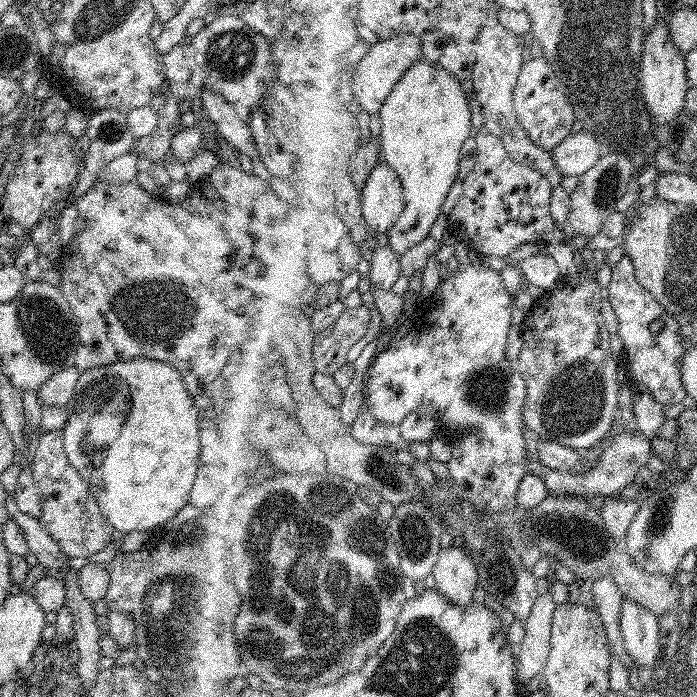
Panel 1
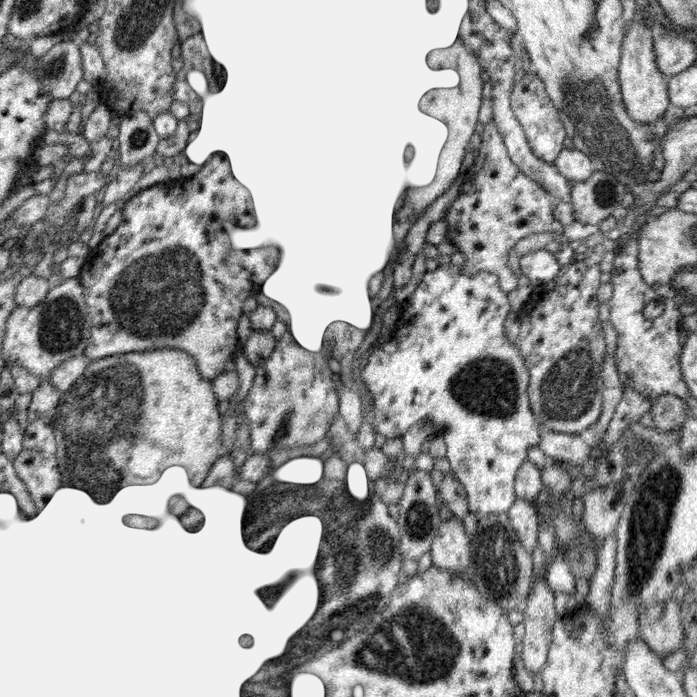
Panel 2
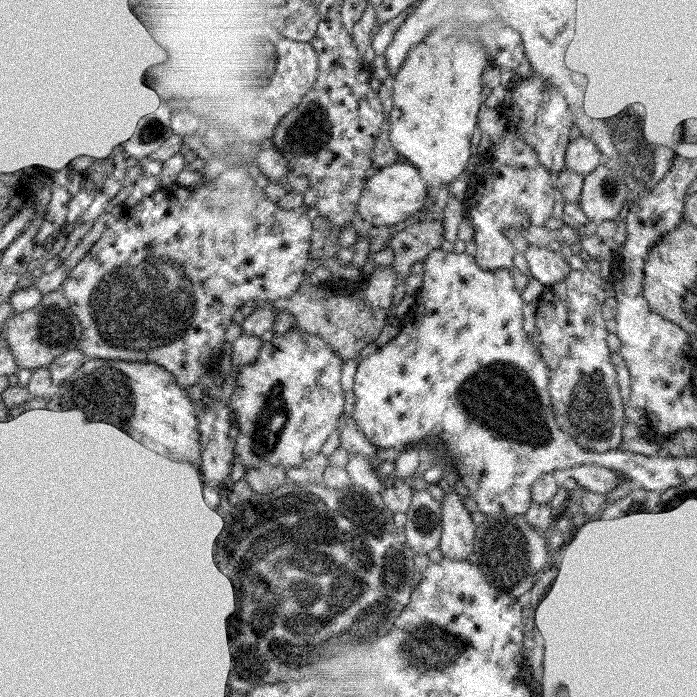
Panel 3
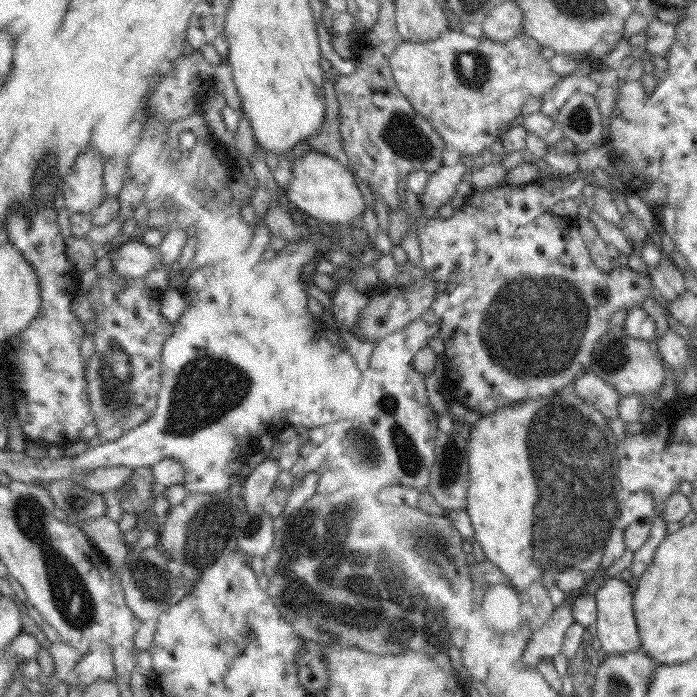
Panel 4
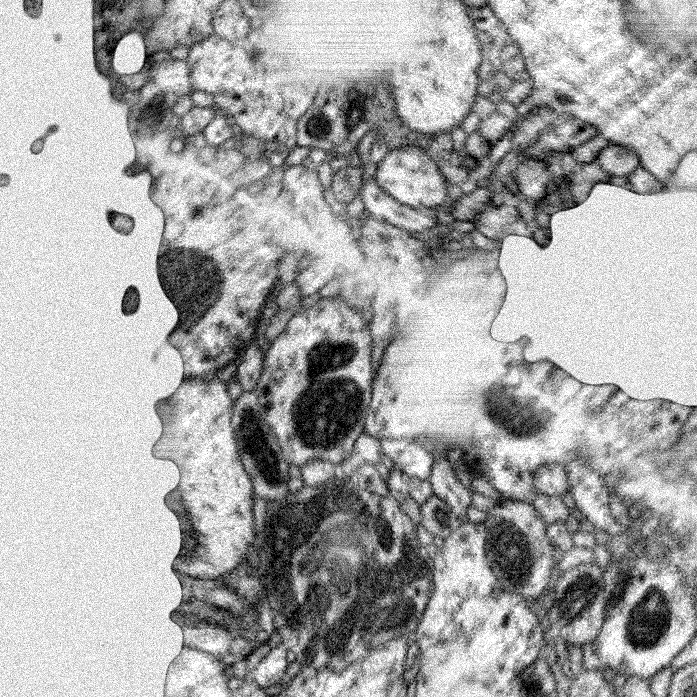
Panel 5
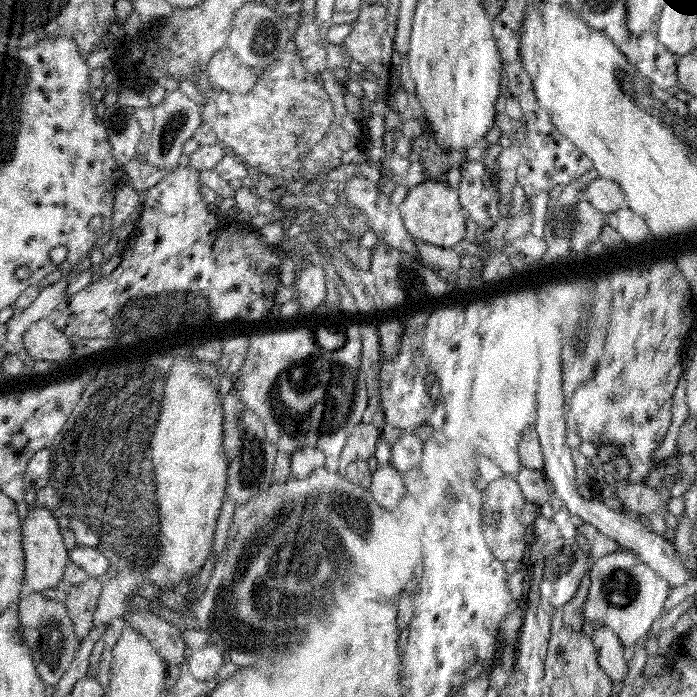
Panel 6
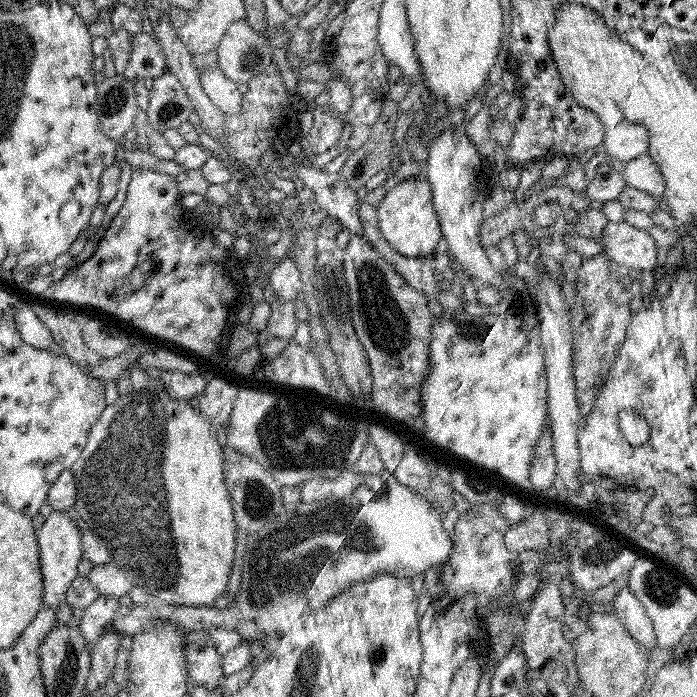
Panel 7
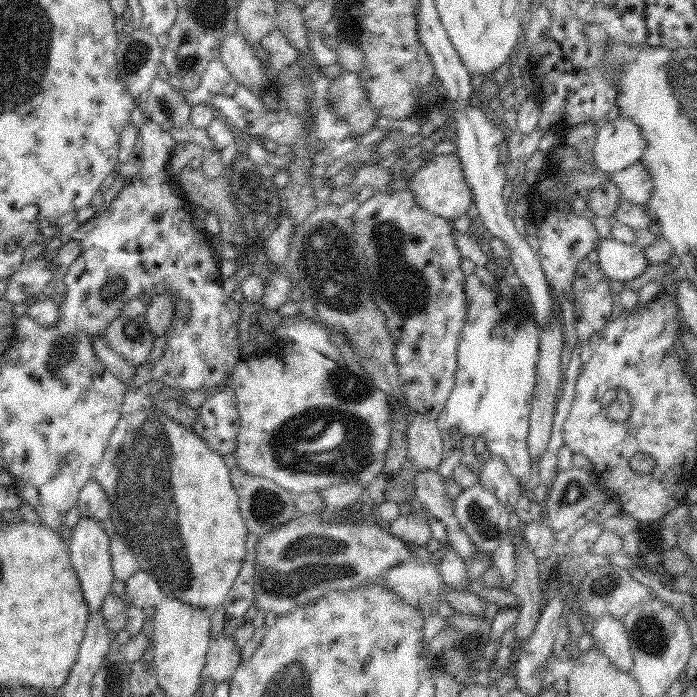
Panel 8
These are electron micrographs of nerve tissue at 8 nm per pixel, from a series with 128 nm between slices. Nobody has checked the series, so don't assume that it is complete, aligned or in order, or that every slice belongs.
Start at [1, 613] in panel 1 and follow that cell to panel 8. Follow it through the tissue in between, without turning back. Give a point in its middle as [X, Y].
[90, 554]

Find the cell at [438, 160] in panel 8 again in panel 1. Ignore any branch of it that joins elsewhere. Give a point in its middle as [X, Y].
[383, 201]

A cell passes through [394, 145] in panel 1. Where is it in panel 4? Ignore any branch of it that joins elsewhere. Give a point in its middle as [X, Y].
[274, 52]

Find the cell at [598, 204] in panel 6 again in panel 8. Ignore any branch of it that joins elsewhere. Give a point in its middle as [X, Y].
[620, 144]

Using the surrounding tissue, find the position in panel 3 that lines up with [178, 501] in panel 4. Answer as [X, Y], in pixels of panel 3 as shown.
[538, 515]

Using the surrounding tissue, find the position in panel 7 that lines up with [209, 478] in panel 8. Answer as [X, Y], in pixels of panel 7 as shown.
[205, 472]

